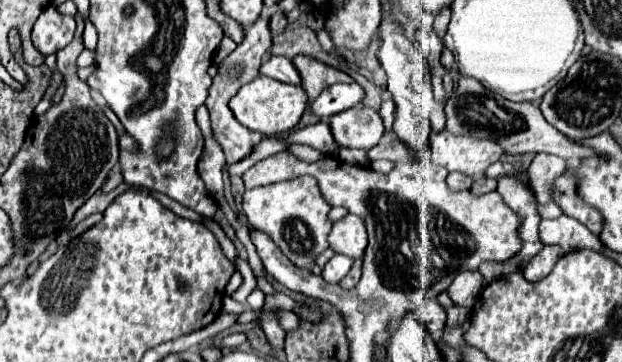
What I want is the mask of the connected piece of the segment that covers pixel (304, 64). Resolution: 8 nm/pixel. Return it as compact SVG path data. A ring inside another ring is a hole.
M296 56L292 62L294 62L296 70L300 72L302 88L306 90L310 102L316 100L316 96L324 88L328 88L328 86L332 86L336 82L350 82L352 80L348 74L344 74L344 72L340 72L336 68L330 68L330 66L318 62L314 58L308 58L308 56Z

